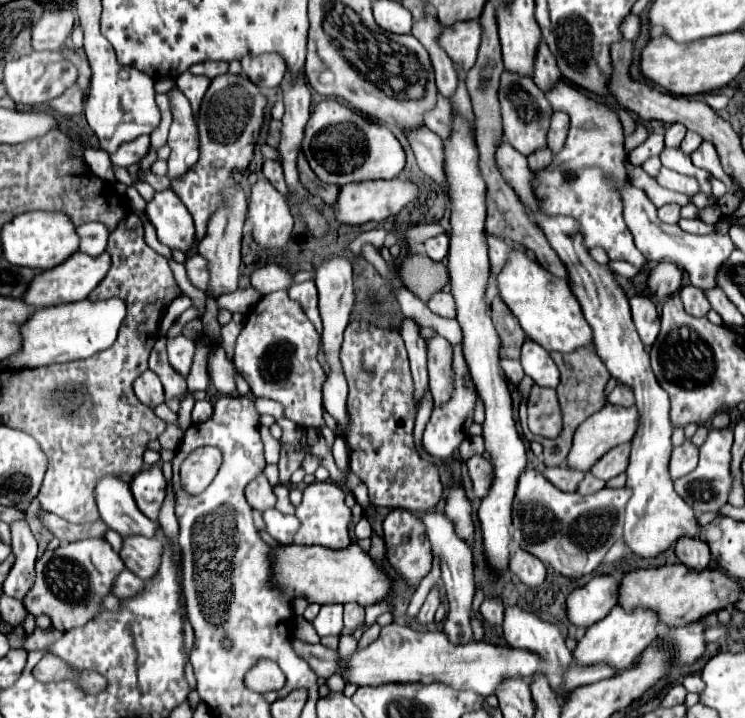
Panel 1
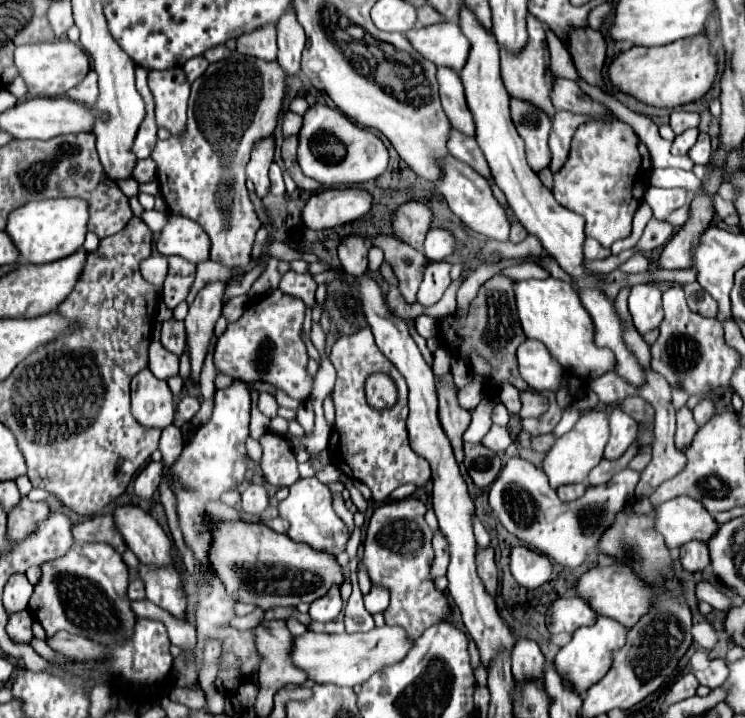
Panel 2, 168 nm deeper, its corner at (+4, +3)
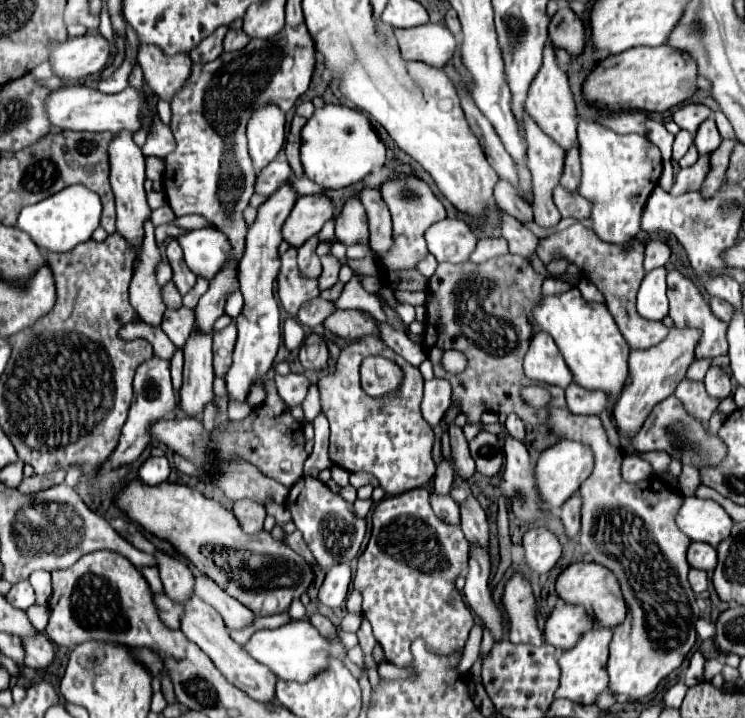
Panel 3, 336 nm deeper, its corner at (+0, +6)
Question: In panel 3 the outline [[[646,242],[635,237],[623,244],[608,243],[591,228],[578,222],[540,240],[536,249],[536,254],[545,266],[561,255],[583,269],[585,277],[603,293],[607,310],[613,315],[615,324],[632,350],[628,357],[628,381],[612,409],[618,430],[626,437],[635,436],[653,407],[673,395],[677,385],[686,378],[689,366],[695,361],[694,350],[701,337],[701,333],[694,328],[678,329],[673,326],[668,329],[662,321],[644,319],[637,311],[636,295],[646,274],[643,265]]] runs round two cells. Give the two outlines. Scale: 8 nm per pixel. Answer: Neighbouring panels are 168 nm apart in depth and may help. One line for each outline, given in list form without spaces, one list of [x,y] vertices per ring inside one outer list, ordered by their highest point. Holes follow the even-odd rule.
[[[578,222],[564,231],[558,231],[540,240],[536,254],[545,266],[554,261],[557,255],[561,255],[565,260],[583,269],[585,277],[603,293],[605,306],[613,315],[615,324],[618,325],[630,349],[642,350],[657,345],[668,334],[668,327],[662,321],[644,319],[636,309],[636,295],[646,274],[643,265],[646,242],[635,237],[623,244],[608,243],[595,234],[591,228],[584,227]]]
[[[694,328],[668,329],[665,339],[649,349],[632,349],[628,357],[628,381],[622,390],[622,395],[615,402],[614,418],[626,437],[635,436],[641,430],[641,426],[650,411],[657,403],[674,394],[677,385],[686,378],[687,370],[695,361],[694,350],[700,340],[701,333]]]

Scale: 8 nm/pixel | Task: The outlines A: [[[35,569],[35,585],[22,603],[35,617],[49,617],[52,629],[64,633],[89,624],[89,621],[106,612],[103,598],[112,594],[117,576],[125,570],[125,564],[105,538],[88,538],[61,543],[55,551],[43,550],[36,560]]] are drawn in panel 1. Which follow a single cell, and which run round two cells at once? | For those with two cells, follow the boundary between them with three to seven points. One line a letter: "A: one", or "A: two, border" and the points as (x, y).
A: one

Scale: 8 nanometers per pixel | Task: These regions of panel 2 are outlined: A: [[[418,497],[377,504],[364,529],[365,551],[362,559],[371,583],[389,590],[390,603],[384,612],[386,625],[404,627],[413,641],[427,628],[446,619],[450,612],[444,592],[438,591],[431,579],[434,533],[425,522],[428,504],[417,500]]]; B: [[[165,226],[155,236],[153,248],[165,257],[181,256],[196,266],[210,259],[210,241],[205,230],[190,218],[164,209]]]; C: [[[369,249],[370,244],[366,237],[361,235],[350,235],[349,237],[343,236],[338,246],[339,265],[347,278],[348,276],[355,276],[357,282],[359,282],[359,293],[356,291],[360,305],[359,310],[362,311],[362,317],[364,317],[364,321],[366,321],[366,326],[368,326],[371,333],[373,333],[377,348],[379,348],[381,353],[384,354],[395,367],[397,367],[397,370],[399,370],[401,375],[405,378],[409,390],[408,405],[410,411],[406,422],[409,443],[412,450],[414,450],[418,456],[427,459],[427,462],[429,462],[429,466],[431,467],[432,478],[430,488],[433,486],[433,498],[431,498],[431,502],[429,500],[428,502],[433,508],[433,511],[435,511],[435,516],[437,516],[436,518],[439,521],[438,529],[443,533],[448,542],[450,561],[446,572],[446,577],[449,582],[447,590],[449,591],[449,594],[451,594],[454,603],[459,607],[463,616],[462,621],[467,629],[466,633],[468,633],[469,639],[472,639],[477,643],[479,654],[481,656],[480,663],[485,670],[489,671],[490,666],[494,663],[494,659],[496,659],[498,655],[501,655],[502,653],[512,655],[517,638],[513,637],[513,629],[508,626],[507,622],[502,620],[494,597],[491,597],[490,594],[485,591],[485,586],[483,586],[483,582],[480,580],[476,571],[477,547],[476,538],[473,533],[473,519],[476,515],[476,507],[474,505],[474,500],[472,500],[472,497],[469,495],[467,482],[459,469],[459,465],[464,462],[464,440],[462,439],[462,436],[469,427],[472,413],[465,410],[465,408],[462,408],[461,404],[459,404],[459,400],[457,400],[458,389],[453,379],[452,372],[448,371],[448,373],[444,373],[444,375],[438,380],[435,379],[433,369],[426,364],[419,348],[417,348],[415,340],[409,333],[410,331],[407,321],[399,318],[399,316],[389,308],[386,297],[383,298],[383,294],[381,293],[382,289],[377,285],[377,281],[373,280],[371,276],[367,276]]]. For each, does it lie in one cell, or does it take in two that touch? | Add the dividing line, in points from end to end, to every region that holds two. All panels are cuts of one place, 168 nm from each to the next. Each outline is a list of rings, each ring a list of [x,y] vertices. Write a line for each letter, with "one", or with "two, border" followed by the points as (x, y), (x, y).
A: one
B: one
C: two, border (437, 380), (435, 382), (437, 417), (458, 465)

